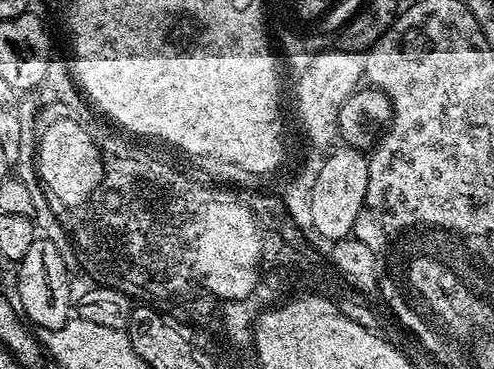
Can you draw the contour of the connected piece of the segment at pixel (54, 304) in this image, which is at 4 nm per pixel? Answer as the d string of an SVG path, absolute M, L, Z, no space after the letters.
M38 238L32 243L30 250L26 250L26 258L18 262L20 268L20 277L16 280L16 292L20 295L18 308L26 317L27 323L40 330L61 328L63 324L68 323L74 308L72 288L68 285L68 264L59 250L61 249L55 241Z

